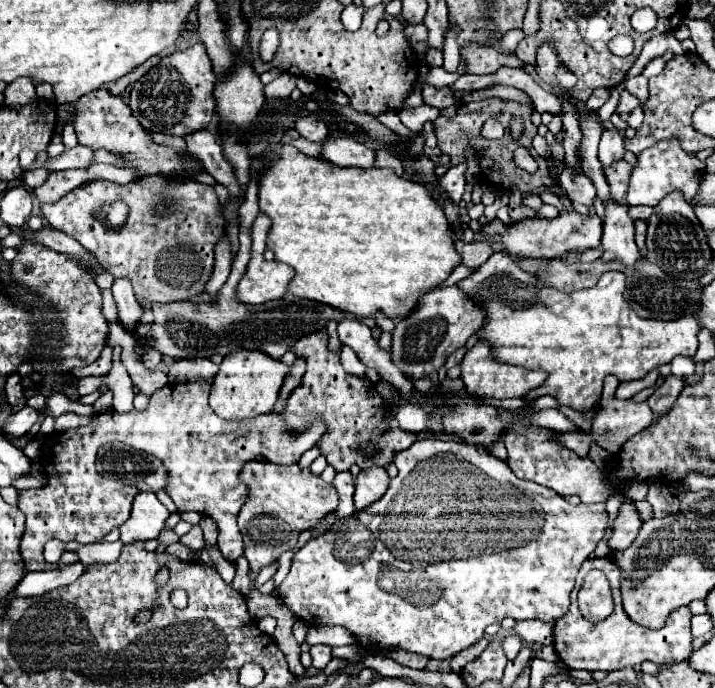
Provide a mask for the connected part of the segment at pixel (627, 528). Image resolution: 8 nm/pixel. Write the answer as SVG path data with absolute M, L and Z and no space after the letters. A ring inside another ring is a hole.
M624 503L618 511L614 525L612 525L612 535L608 539L608 547L612 551L624 551L636 539L640 525L642 525L642 521L640 521L634 505Z

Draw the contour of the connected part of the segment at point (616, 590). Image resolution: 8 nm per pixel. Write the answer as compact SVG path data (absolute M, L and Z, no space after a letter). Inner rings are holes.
M588 559L578 577L576 577L576 587L572 591L572 605L568 609L566 615L562 615L556 623L554 623L554 649L558 653L558 657L566 663L568 669L588 669L588 671L616 671L628 665L640 665L642 661L654 661L658 665L672 665L672 663L680 663L680 661L688 661L692 655L692 633L690 633L690 619L692 613L688 607L684 609L676 609L676 613L672 613L672 617L668 617L668 625L664 629L652 631L652 629L640 629L640 625L628 621L628 615L622 609L622 599L620 599L620 569L616 569L616 565L612 565L612 561L596 561L596 559ZM590 569L600 569L604 571L604 575L608 575L610 581L610 589L612 589L612 597L614 597L614 611L612 615L608 615L604 621L600 623L590 623L586 621L580 611L578 611L578 603L576 603L576 593L582 585L582 577L590 571Z

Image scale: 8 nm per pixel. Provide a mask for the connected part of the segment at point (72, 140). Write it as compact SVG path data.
M66 121L66 125L64 125L64 131L62 131L62 143L64 143L66 149L78 145L76 133L74 133L74 127L72 127L72 121Z

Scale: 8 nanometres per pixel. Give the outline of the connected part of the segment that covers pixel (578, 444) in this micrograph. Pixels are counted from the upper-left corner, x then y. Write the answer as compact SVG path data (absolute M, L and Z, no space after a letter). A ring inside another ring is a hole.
M606 377L604 381L604 397L606 399L606 409L602 409L594 421L592 421L592 429L590 431L570 431L570 433L560 433L560 441L564 443L564 447L576 451L580 457L582 455L588 455L588 449L590 449L590 443L598 443L602 449L606 451L618 451L632 435L640 433L642 429L646 429L652 421L652 411L648 407L648 403L632 403L632 401L618 401L614 397L614 391L618 387L618 381L616 377Z

